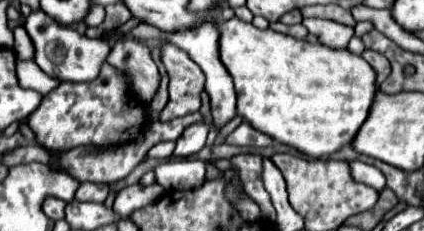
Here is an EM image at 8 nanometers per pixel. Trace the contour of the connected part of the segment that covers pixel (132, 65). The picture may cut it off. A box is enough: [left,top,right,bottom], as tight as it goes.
[108,38,160,102]

